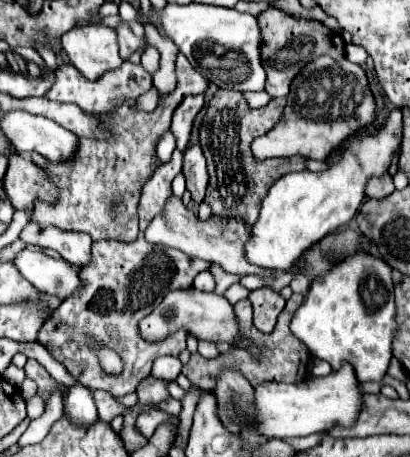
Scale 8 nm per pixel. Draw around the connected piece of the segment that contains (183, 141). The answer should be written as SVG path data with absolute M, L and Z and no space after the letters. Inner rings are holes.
M188 95L188 97L184 97L184 101L174 111L172 133L176 137L176 145L180 151L184 151L188 147L192 121L198 115L198 111L202 109L202 105L204 105L204 95Z

